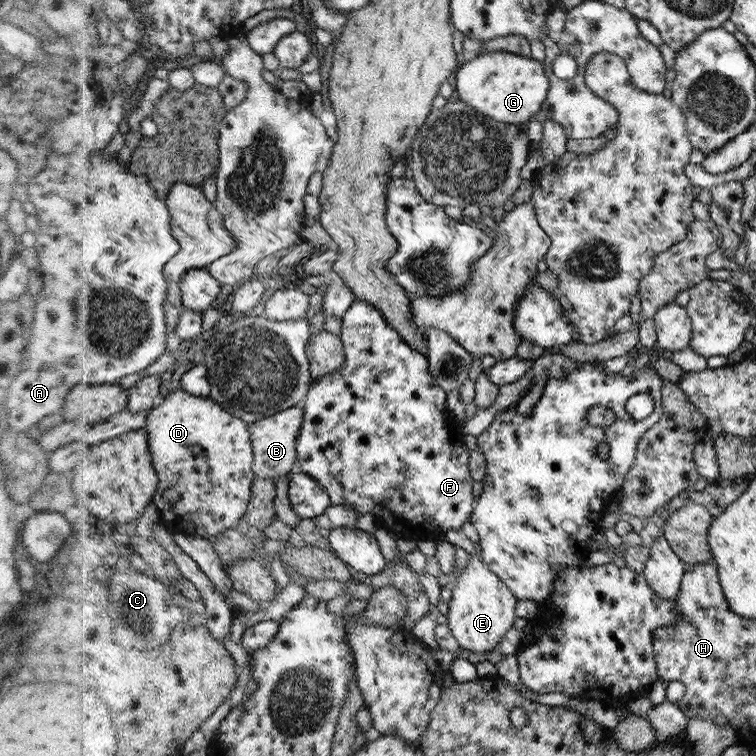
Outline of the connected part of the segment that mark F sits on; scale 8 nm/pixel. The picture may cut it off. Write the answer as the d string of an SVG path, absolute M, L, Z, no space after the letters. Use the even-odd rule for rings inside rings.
M355 300L341 318L341 340L344 342L346 363L336 371L316 379L312 383L311 391L307 396L304 408L306 410L306 422L304 430L298 439L299 468L316 477L326 487L326 492L332 498L333 505L353 507L360 515L372 514L382 529L390 530L396 538L408 538L408 540L428 541L440 538L441 531L460 530L462 524L471 522L473 514L474 494L472 494L472 471L469 468L469 454L464 443L464 428L460 426L458 418L452 416L452 412L446 408L446 391L437 384L436 378L429 369L429 357L417 349L414 349L400 333L391 326L374 307L366 301Z

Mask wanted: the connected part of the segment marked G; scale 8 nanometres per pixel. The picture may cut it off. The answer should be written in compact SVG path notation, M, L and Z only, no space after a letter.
M488 51L466 57L462 66L458 68L455 78L456 92L458 92L460 101L478 109L478 112L493 117L493 120L522 126L525 126L534 115L538 114L538 111L542 110L542 103L546 100L549 89L544 64L522 53L506 51Z

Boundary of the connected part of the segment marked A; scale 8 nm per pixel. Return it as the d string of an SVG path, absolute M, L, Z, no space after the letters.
M116 147L95 152L95 154L50 154L44 169L23 187L28 195L29 201L36 207L36 216L39 218L39 227L35 230L37 253L37 266L42 277L43 286L36 294L36 305L34 305L34 320L30 343L26 345L24 358L20 361L20 371L10 382L5 407L7 408L8 430L11 432L24 432L30 434L32 426L40 423L46 416L61 412L64 399L72 387L80 385L104 385L119 384L122 378L130 374L141 373L148 366L156 364L162 356L168 354L168 338L170 338L170 325L166 318L166 302L168 300L168 282L165 275L166 266L182 250L182 243L176 239L173 233L173 216L166 201L158 198L158 192L152 184L150 176L144 177L140 172L130 171L129 165L122 164Z

